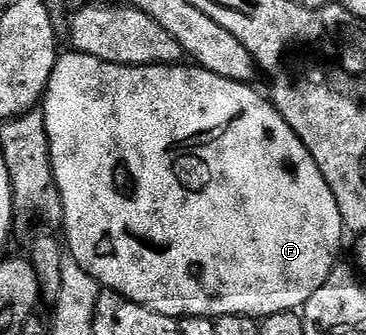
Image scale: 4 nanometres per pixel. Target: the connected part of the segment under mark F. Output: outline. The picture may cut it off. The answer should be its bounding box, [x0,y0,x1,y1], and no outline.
[43,50,347,318]

